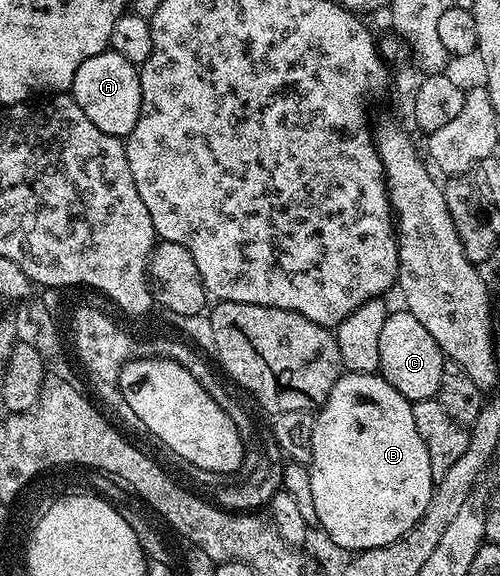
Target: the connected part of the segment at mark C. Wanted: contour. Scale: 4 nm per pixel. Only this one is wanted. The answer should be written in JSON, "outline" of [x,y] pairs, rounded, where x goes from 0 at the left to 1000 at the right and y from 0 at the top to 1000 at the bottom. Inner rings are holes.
{"outline":[[[818,540],[782,542],[760,573],[760,648],[772,663],[826,700],[874,691],[888,615],[854,571]]]}

